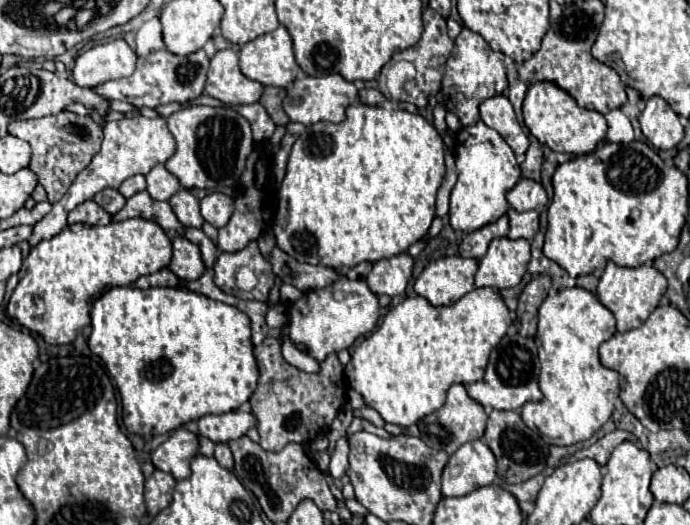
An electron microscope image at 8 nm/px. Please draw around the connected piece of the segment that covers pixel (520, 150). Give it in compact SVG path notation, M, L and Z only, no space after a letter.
M492 96L484 100L480 104L480 119L508 142L514 154L524 154L528 150L528 136L520 128L514 108L506 96Z

